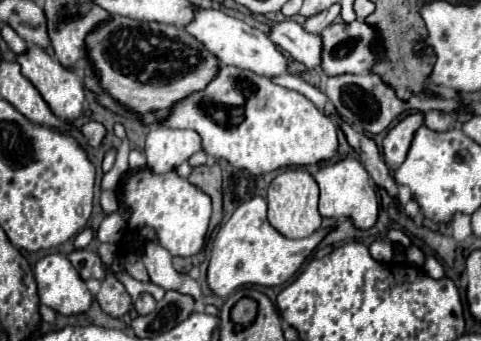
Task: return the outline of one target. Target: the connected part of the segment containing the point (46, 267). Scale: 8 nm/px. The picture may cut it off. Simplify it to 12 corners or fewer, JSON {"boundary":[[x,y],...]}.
{"boundary":[[45,255],[33,273],[43,305],[83,313],[91,293],[65,255]]}

